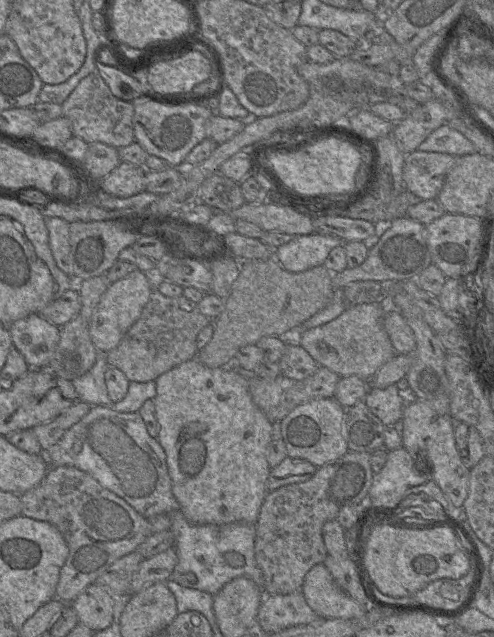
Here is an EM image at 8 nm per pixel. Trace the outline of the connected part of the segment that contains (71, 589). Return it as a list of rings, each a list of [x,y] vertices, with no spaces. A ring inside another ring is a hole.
[[[73,466],[50,467],[41,483],[20,495],[23,516],[49,522],[63,535],[69,554],[60,572],[55,597],[71,603],[117,559],[135,551],[150,535],[147,518],[124,499]]]

